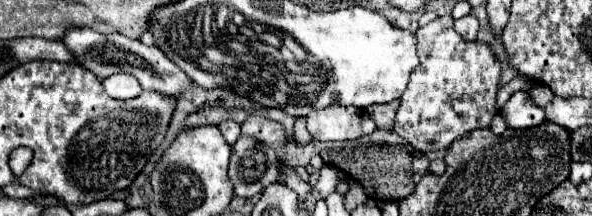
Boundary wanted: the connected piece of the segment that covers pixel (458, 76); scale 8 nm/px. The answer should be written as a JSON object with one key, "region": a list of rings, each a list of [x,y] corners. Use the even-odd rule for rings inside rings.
{"region":[[[439,16],[431,24],[419,28],[415,36],[419,66],[411,72],[407,90],[401,96],[393,132],[407,140],[415,150],[427,154],[447,150],[453,140],[491,126],[493,118],[499,114],[497,92],[501,62],[495,58],[489,44],[477,40],[467,42],[457,34],[451,16]]]}

